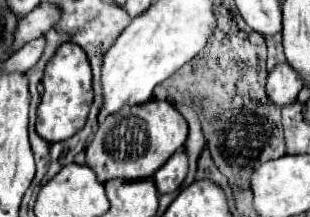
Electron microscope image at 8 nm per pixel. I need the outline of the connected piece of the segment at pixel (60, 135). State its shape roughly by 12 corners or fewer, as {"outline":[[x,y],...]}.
{"outline":[[64,43],[46,65],[36,133],[48,143],[86,125],[86,53]]}

